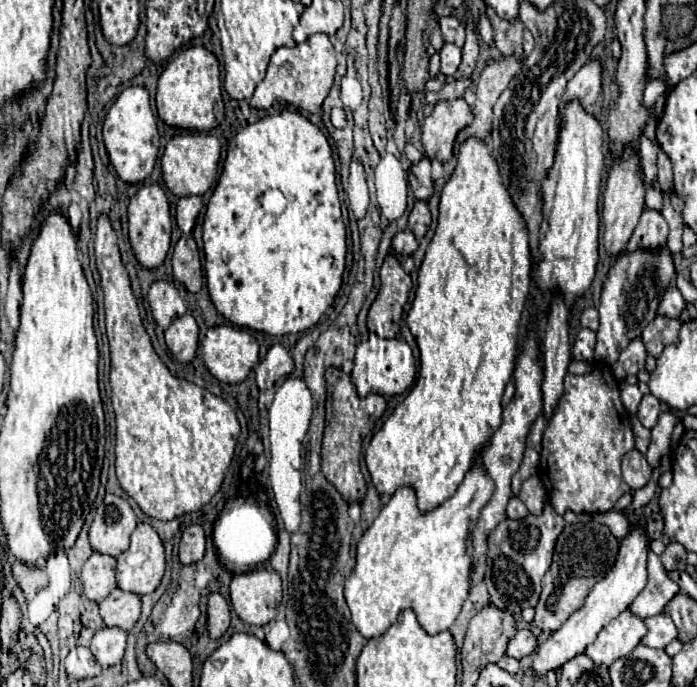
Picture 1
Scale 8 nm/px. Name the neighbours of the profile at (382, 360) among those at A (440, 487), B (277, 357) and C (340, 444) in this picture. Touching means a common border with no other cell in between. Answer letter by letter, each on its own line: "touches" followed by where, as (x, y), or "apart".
A: touches (416, 376)
B: apart
C: touches (367, 394)

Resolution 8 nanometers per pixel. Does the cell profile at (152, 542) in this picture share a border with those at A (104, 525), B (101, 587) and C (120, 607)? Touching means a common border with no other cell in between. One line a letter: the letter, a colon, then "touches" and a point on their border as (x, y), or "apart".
A: touches (130, 540)
B: touches (114, 572)
C: touches (128, 591)

